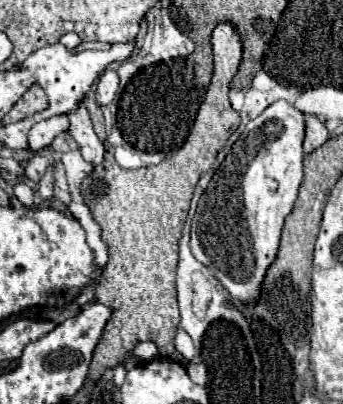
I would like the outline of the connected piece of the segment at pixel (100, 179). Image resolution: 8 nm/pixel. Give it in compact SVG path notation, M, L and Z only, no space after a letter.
M224 22L214 28L212 50L214 76L183 146L169 152L158 166L138 170L120 168L114 156L106 152L104 164L94 168L82 182L84 202L102 228L102 240L108 244L110 254L102 280L96 286L96 300L112 308L112 318L110 324L106 324L90 364L90 378L94 382L106 368L122 364L126 354L132 354L140 342L156 342L162 358L184 364L184 358L174 348L174 336L180 324L176 302L178 240L200 176L212 168L216 154L240 126L240 116L232 110L228 100L230 80L242 62L242 42L232 24Z

